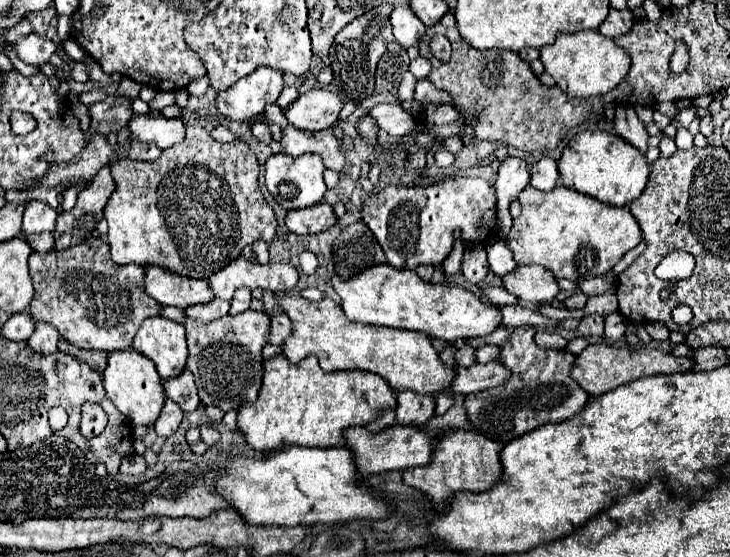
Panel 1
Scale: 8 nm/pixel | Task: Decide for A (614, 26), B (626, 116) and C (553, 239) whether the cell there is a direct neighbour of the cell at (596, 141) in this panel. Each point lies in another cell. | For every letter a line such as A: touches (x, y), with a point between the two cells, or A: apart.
A: apart
B: touches (629, 143)
C: touches (591, 196)

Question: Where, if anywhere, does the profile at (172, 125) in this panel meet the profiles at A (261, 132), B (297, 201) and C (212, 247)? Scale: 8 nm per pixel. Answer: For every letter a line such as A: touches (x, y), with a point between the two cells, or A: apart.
A: apart
B: apart
C: touches (180, 142)

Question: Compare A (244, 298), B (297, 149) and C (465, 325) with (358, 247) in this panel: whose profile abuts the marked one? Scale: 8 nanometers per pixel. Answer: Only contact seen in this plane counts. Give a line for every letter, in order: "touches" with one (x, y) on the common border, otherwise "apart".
A: apart
B: apart
C: touches (359, 271)

